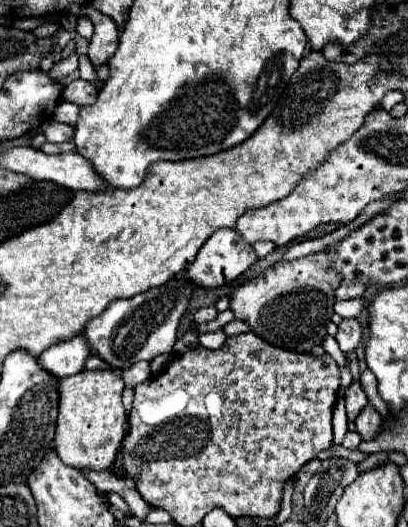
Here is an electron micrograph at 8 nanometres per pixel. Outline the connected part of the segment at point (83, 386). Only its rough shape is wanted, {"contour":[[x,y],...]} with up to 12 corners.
{"contour":[[82,370],[60,384],[54,450],[108,470],[126,434],[124,380]]}

